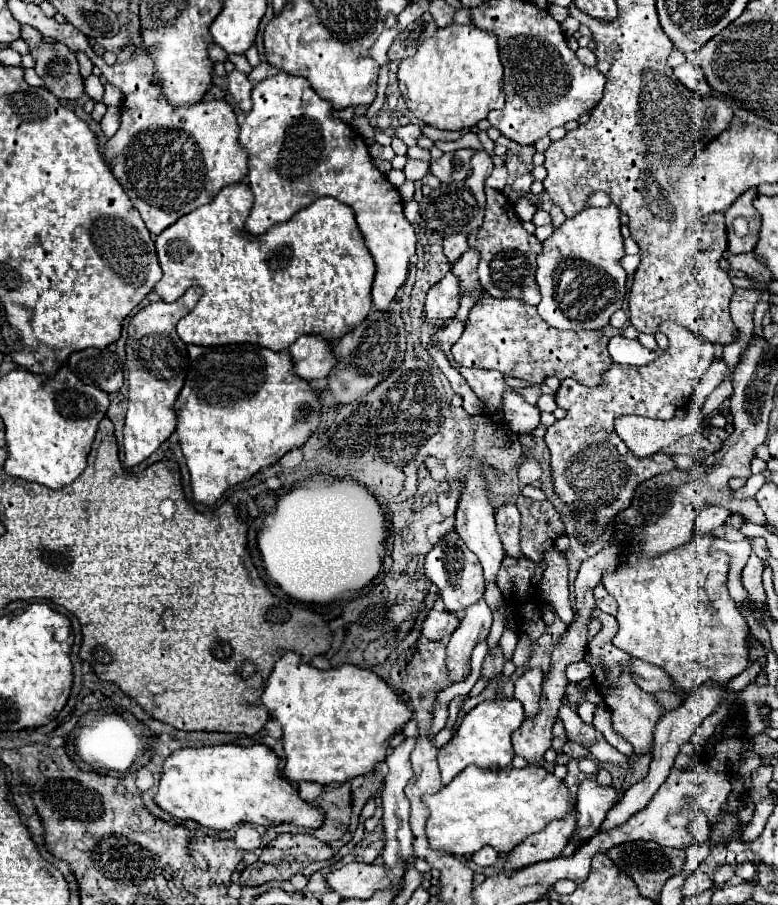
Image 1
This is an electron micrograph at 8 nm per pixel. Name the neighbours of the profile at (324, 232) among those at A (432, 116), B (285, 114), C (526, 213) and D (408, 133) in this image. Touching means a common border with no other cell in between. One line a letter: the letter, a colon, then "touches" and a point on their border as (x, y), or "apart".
A: apart
B: touches (305, 207)
C: apart
D: apart

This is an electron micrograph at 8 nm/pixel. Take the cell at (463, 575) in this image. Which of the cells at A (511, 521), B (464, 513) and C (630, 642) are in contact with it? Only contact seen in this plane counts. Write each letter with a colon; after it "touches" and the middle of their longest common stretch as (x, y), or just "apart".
A: apart
B: touches (473, 553)
C: apart

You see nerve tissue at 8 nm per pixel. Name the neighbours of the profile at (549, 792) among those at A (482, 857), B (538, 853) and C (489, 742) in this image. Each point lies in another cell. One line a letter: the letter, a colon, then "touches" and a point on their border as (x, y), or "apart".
A: touches (491, 847)
B: touches (539, 830)
C: touches (477, 767)

